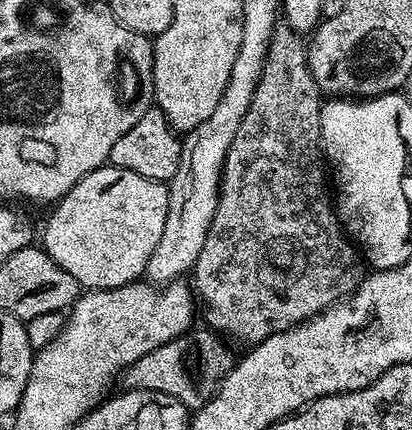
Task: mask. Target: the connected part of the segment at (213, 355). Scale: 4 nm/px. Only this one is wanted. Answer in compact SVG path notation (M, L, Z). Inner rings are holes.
M201 328L156 347L156 351L148 351L144 359L136 359L136 363L123 369L120 374L123 386L126 389L160 391L164 395L172 395L172 399L180 399L187 410L199 409L217 390L232 364L232 356L226 350L227 342L209 328Z

